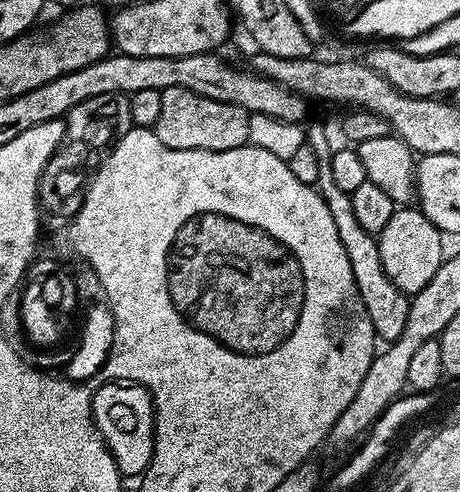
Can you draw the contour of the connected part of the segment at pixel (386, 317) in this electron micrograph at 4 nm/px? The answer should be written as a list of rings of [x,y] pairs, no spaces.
[[[319,124],[313,125],[312,128],[308,127],[305,132],[305,142],[313,150],[313,154],[317,154],[317,158],[321,162],[321,174],[317,188],[325,206],[329,206],[333,226],[337,226],[337,238],[341,238],[341,246],[345,246],[345,254],[349,258],[349,266],[353,270],[353,278],[357,282],[359,296],[369,314],[375,335],[380,341],[393,341],[399,337],[401,330],[405,330],[405,322],[411,305],[408,293],[393,286],[389,274],[385,274],[385,266],[381,266],[381,250],[378,239],[372,232],[365,230],[365,226],[361,226],[361,222],[357,218],[357,210],[353,210],[351,194],[345,190],[337,190],[337,182],[333,182],[333,166],[331,165],[333,144],[327,141],[326,130]]]

